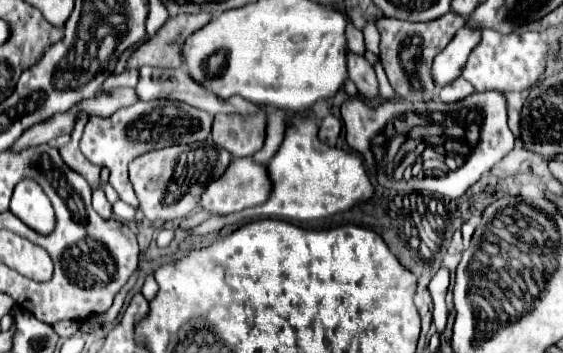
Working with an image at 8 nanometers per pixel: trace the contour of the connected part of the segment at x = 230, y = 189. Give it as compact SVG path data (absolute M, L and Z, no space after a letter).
M243 157L243 159L233 159L231 165L227 167L227 171L219 179L215 179L215 183L211 183L211 187L207 187L207 191L203 193L201 205L215 215L227 215L227 213L243 211L247 207L265 203L269 199L271 191L273 191L273 181L269 177L267 165L255 163L251 157Z

